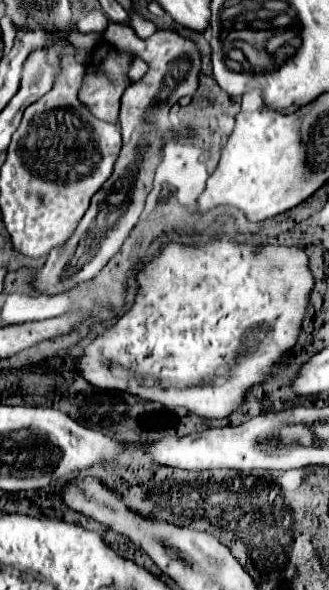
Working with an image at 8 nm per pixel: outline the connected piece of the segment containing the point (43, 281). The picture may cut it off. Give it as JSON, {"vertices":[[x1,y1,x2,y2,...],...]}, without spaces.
{"vertices":[[110,23,106,33,106,41,118,49,130,51,136,57,148,63,148,73,132,83,122,95,120,107,120,129,122,129,122,149,114,163,114,171,108,181,96,191,90,201,88,211,80,219,76,231,70,239,56,249,50,251,46,265,38,271,34,279,34,287,46,295,58,295,80,281,92,279,100,273,100,269,116,255,134,229,142,209,146,195,152,189,152,179,158,163,162,161,162,151,166,145,166,133,172,129,168,119,170,107,184,95,190,95,198,89,198,73,200,73,200,51,194,41,182,37,170,29,158,29,152,37,140,39,130,25]]}

